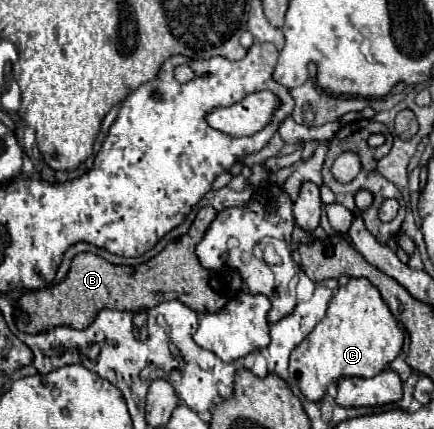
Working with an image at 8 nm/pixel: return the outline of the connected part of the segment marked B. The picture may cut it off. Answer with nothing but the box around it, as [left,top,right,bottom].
[18,205,244,333]

